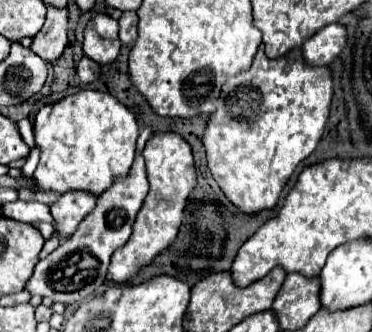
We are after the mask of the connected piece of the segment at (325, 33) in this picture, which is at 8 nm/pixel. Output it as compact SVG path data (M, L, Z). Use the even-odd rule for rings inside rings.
M331 23L321 31L317 31L311 39L307 39L307 43L301 49L303 57L307 57L311 65L327 65L343 51L345 45L347 45L347 27Z

